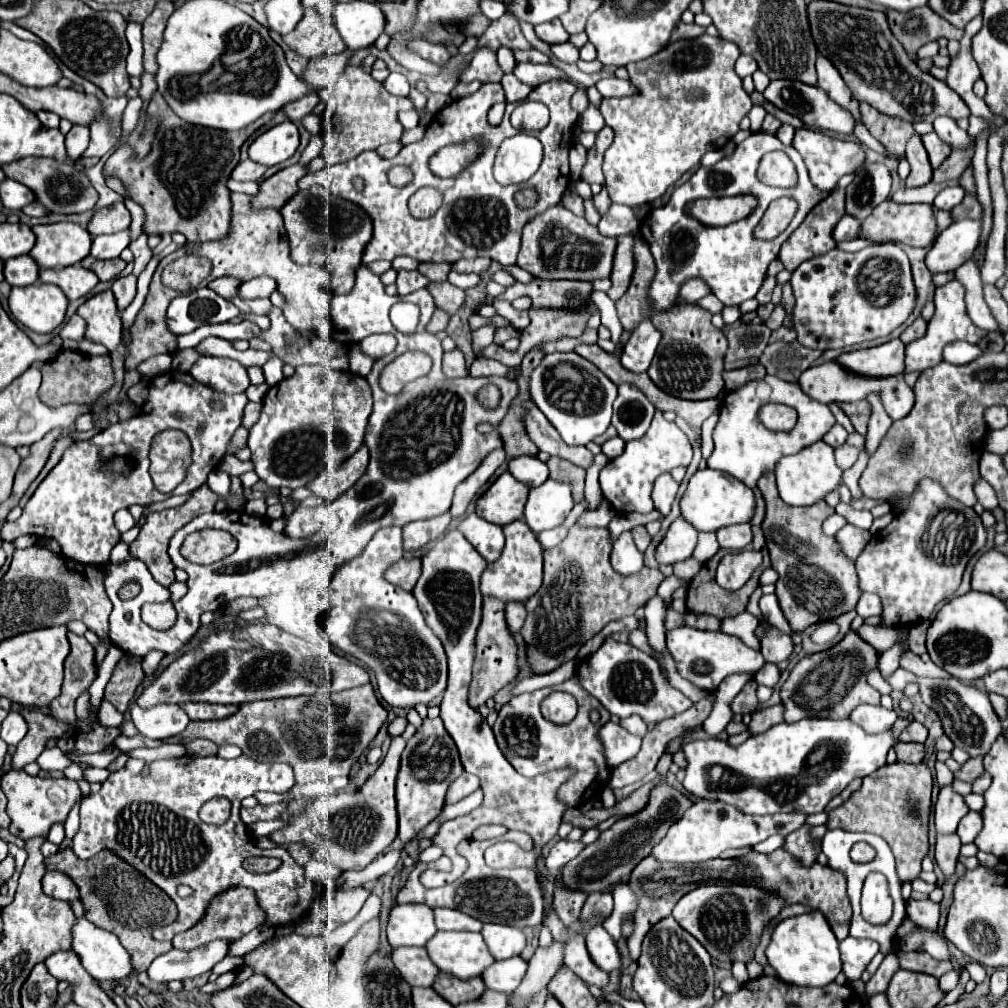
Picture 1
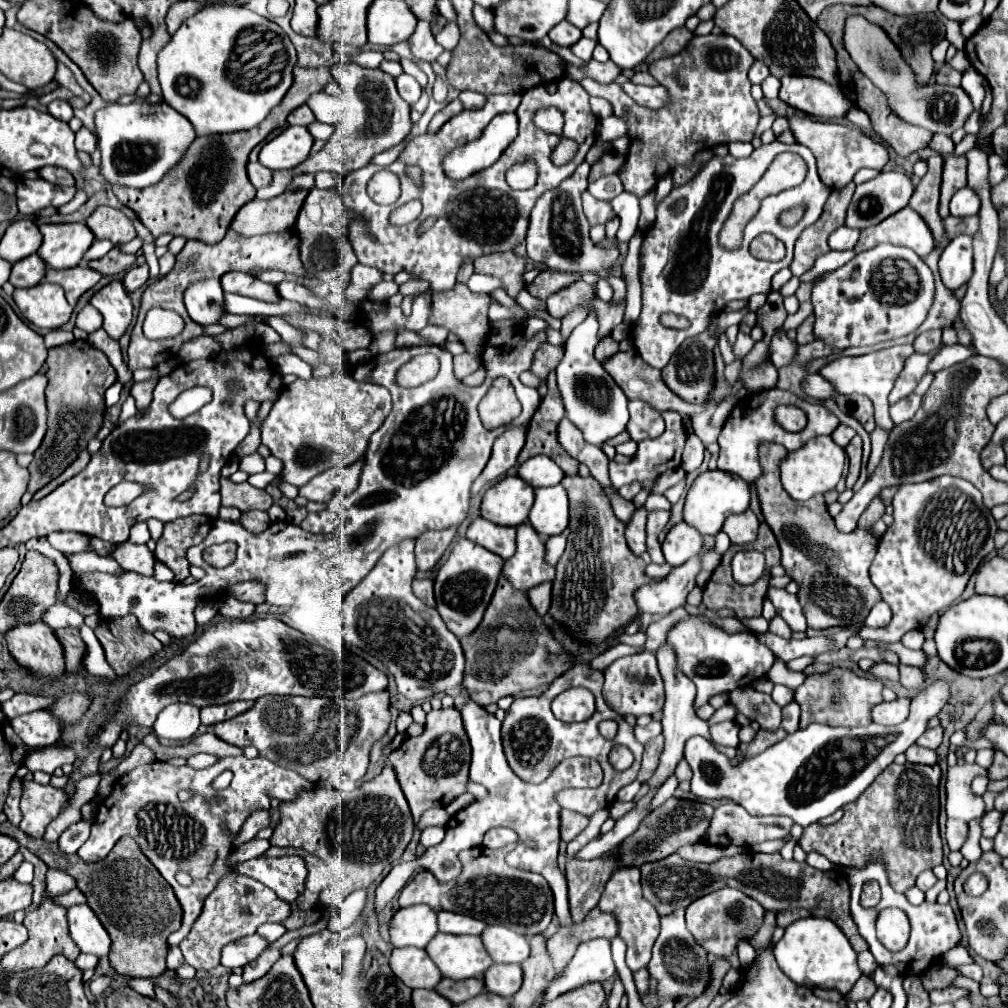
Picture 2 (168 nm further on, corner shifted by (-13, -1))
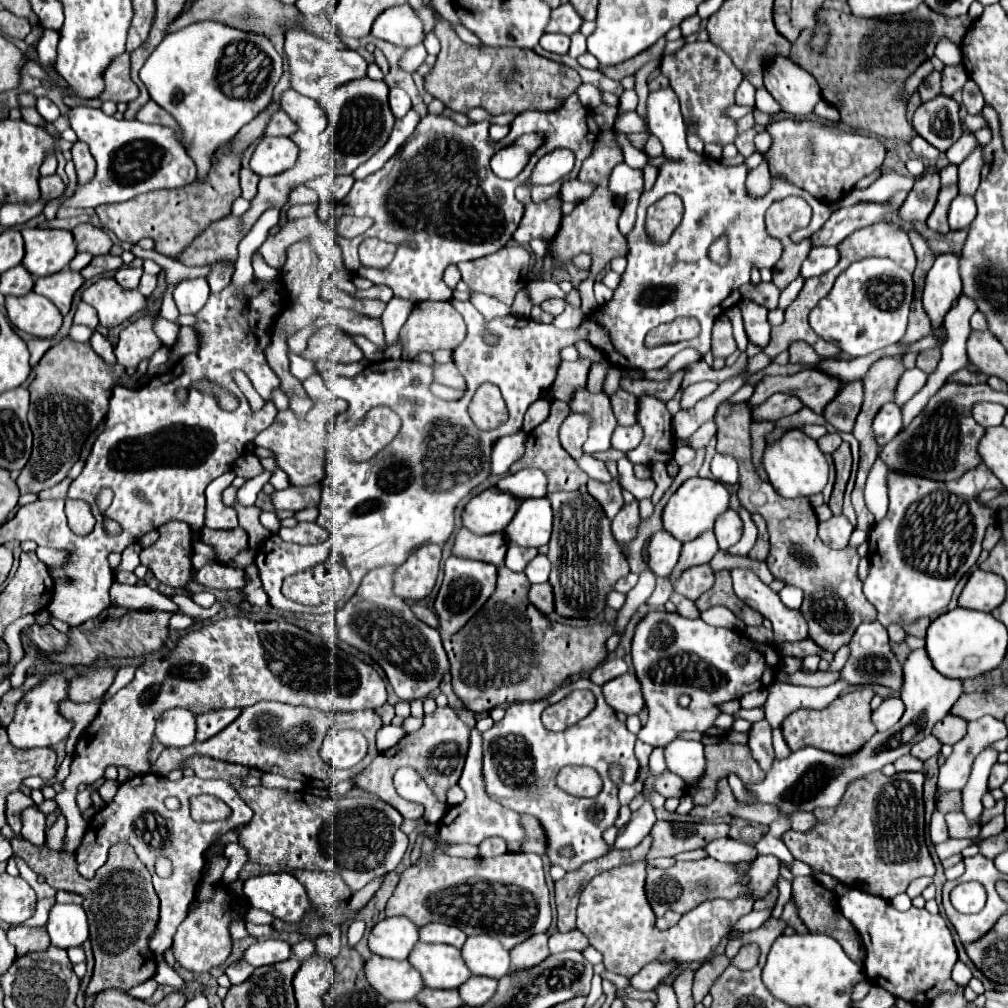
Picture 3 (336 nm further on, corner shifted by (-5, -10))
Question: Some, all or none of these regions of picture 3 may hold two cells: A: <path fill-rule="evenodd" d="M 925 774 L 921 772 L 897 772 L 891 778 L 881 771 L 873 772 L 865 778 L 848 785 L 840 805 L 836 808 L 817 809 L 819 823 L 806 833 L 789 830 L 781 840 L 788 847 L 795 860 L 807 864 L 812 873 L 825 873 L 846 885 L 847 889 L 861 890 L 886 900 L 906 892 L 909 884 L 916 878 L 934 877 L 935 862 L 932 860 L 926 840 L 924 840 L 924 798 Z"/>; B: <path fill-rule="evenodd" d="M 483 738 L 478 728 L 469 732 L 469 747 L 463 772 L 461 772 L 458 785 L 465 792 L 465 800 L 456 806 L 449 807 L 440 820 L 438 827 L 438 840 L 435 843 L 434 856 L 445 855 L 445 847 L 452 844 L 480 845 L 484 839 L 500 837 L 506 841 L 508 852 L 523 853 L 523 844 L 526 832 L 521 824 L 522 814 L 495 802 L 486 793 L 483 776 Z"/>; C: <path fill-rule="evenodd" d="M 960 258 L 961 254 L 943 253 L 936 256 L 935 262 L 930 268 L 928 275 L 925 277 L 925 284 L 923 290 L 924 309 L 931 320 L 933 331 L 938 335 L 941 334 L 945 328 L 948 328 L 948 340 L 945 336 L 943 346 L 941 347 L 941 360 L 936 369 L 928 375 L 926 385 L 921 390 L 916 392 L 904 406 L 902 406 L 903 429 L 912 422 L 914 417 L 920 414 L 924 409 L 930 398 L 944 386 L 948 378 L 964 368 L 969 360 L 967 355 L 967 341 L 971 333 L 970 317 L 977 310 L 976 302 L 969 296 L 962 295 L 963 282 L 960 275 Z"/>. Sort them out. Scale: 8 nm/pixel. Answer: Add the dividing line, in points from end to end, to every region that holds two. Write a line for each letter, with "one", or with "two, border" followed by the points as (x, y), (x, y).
A: one
B: one
C: two, border (961, 295), (943, 318), (942, 324), (945, 327)

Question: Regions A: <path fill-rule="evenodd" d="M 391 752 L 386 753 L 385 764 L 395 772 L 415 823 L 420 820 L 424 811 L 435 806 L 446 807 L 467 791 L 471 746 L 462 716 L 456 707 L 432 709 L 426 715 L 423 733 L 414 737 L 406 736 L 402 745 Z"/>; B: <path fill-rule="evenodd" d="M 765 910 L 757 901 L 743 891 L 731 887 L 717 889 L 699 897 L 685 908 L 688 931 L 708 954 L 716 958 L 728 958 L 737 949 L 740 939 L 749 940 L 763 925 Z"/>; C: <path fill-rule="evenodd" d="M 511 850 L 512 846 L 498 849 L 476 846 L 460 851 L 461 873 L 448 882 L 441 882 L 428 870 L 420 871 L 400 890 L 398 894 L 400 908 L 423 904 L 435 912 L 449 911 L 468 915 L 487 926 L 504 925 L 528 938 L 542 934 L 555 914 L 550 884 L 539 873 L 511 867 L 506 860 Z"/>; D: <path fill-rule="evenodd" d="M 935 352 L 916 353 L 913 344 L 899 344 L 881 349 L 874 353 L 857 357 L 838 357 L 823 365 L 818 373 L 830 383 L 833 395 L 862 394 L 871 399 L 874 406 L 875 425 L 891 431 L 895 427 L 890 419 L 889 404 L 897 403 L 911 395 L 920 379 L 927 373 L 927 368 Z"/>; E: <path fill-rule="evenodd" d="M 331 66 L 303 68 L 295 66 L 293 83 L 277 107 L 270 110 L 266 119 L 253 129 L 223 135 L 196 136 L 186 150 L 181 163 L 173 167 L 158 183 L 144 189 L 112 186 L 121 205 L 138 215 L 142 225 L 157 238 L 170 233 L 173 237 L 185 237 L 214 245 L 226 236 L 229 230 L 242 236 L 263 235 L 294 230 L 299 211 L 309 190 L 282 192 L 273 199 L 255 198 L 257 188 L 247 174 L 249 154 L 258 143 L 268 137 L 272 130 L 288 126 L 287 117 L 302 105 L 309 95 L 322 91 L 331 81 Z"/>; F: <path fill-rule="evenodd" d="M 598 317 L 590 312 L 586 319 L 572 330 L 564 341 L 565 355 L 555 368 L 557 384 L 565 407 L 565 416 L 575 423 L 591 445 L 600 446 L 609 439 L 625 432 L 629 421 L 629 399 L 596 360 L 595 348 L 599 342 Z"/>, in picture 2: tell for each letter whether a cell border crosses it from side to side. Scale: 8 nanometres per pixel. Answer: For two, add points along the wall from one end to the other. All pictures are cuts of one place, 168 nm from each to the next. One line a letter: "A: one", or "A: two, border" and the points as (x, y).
A: one
B: one
C: one
D: two, border (914, 351), (904, 361), (899, 375), (894, 381), (888, 394), (889, 403)
E: two, border (255, 198), (251, 198), (235, 213), (229, 222), (228, 227), (230, 229)
F: one

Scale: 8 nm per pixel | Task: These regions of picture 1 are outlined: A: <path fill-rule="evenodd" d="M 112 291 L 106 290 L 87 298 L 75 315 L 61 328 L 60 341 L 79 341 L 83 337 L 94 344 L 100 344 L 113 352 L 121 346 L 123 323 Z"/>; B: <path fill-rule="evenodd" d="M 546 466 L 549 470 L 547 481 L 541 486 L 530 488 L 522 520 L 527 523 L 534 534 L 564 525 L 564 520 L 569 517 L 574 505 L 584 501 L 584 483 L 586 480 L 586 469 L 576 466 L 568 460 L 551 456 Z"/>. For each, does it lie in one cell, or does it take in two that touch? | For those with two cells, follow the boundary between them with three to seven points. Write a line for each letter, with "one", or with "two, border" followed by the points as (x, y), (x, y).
A: two, border (76, 312), (85, 323), (84, 336)
B: two, border (549, 477), (563, 481), (570, 488), (575, 503)

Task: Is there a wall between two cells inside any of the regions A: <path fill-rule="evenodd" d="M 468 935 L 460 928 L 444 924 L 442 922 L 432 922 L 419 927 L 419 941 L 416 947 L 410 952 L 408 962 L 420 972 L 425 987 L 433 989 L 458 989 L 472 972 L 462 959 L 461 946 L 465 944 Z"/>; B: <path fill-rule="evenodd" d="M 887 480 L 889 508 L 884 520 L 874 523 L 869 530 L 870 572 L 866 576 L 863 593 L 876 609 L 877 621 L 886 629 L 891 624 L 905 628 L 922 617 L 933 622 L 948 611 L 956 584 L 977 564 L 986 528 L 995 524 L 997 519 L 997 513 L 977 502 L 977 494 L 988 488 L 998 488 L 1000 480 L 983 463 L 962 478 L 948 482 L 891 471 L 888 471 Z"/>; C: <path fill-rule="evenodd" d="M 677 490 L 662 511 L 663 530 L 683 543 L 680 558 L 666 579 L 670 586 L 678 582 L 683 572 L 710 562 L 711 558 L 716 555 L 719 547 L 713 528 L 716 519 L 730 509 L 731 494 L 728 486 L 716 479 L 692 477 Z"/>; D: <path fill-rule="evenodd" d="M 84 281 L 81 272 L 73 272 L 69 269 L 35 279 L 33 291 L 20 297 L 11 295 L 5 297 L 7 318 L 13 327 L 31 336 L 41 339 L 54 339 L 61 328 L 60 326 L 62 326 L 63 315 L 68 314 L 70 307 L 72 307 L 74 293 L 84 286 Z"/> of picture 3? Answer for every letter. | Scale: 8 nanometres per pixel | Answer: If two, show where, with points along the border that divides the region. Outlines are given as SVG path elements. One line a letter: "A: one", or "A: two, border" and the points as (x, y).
A: two, border (418, 941), (450, 944), (460, 949)
B: one
C: two, border (712, 531), (709, 530), (701, 533), (690, 541), (683, 543)
D: two, border (32, 291), (45, 295), (62, 315)

